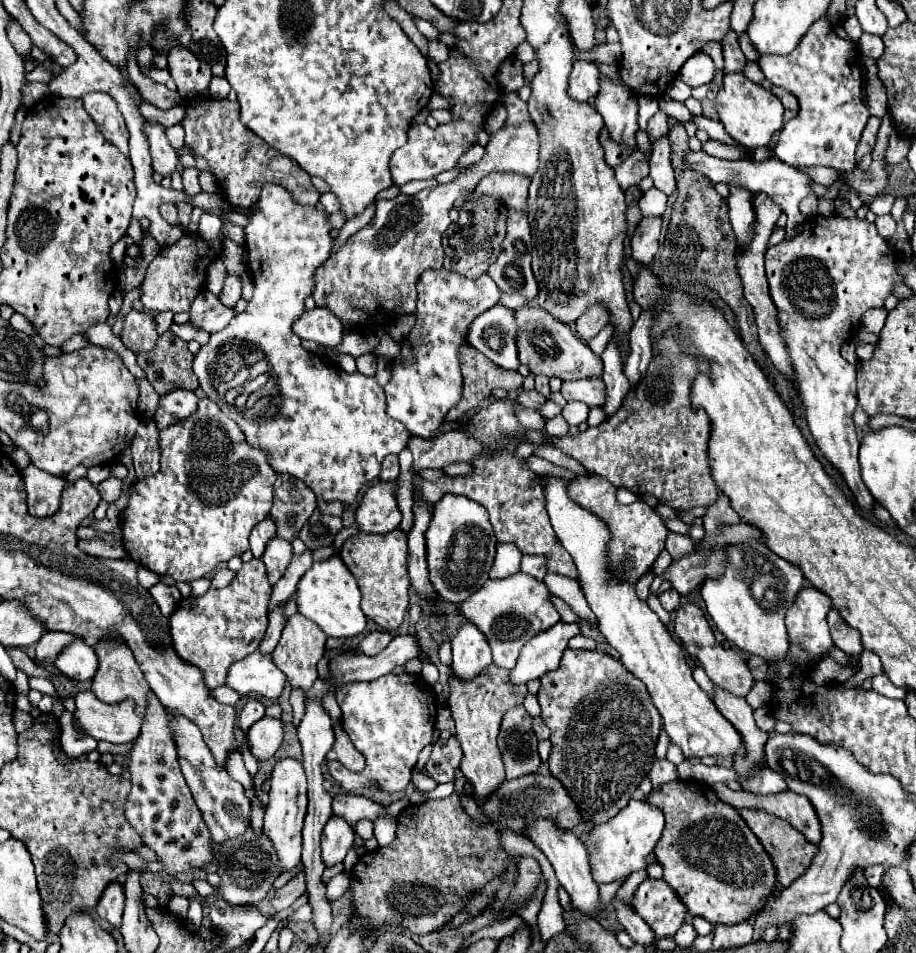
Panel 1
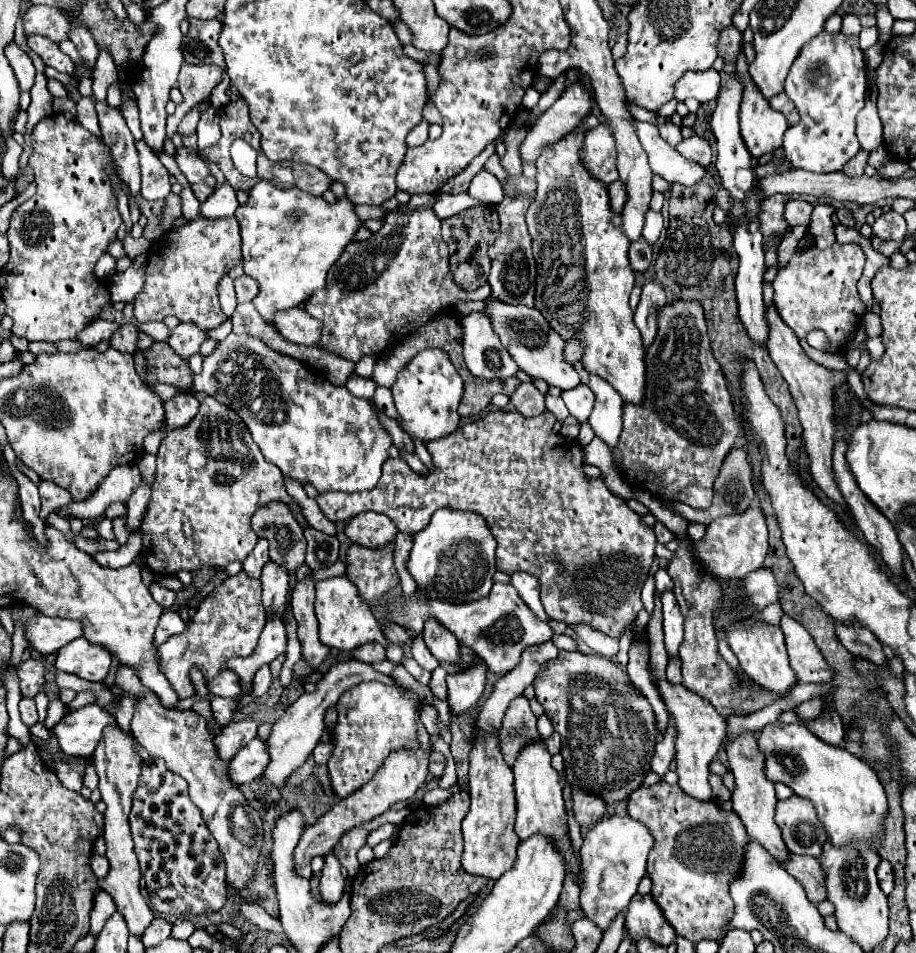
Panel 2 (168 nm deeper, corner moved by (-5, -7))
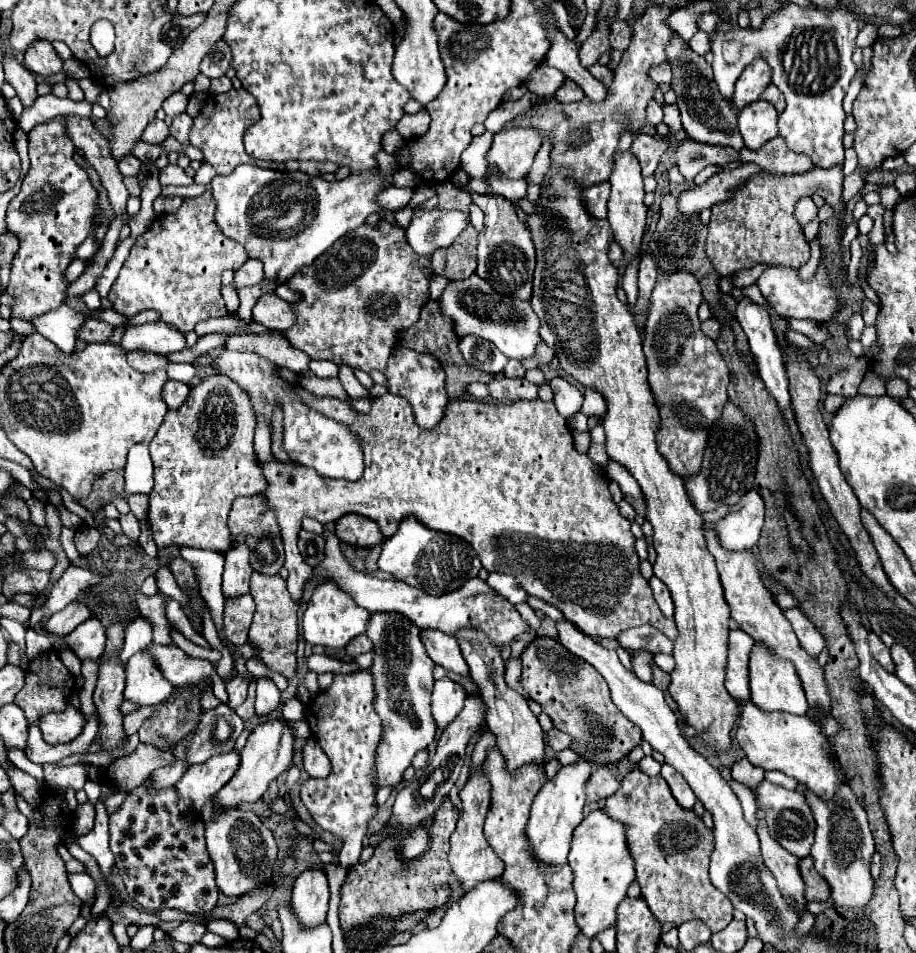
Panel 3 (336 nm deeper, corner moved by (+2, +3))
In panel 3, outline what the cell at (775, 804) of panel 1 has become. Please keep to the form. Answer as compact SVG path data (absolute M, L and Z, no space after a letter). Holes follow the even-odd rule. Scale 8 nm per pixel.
M762 780L756 786L756 802L764 808L768 830L772 832L776 842L780 842L780 846L786 848L790 854L798 858L806 858L814 842L814 816L804 794L798 790L786 790L782 786L770 784L768 780Z

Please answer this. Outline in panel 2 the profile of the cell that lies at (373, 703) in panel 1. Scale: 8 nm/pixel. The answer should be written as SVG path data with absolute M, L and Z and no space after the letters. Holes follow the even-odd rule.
M365 682L343 694L335 708L339 712L339 720L333 730L335 750L327 770L331 788L339 798L347 798L359 790L359 786L367 784L393 750L419 750L417 716L421 710L421 700L413 690L387 686L381 682Z

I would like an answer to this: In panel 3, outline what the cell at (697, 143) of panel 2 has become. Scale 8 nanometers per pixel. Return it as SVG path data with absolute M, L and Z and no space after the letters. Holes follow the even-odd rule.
M646 134L634 136L630 150L638 158L644 178L654 174L654 170L660 162L660 156L666 152L666 148L668 148L668 142L662 136L646 136Z

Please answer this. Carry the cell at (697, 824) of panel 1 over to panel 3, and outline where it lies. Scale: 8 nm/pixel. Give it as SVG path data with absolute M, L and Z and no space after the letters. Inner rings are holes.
M640 770L628 772L620 790L604 800L602 810L626 826L636 882L642 888L642 898L660 924L672 922L680 926L686 920L698 918L712 932L730 924L734 908L708 878L708 862L714 848L712 830L708 830L692 810L684 810L676 804L662 776L650 778Z

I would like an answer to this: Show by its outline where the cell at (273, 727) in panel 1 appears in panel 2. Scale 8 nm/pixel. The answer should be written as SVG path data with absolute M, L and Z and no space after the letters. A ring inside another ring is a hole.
M253 738L243 750L239 750L239 754L235 754L235 758L229 764L229 774L231 780L237 786L247 786L249 782L253 782L255 778L259 778L263 774L263 770L267 768L269 762L269 754L267 754L267 740L261 738Z

